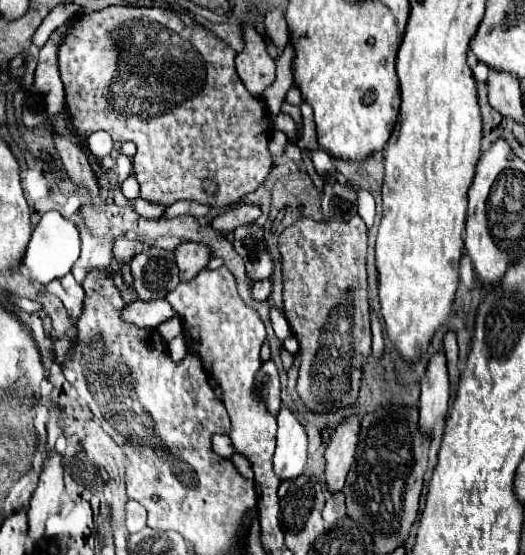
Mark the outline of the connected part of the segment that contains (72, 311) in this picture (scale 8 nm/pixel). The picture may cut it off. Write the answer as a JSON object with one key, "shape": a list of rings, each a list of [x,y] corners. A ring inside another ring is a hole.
{"shape":[[[66,274],[64,278],[58,278],[56,282],[44,286],[44,292],[56,294],[64,302],[72,322],[76,324],[76,318],[80,316],[80,302],[84,300],[84,292],[82,292],[82,286],[74,280],[74,276]]]}

